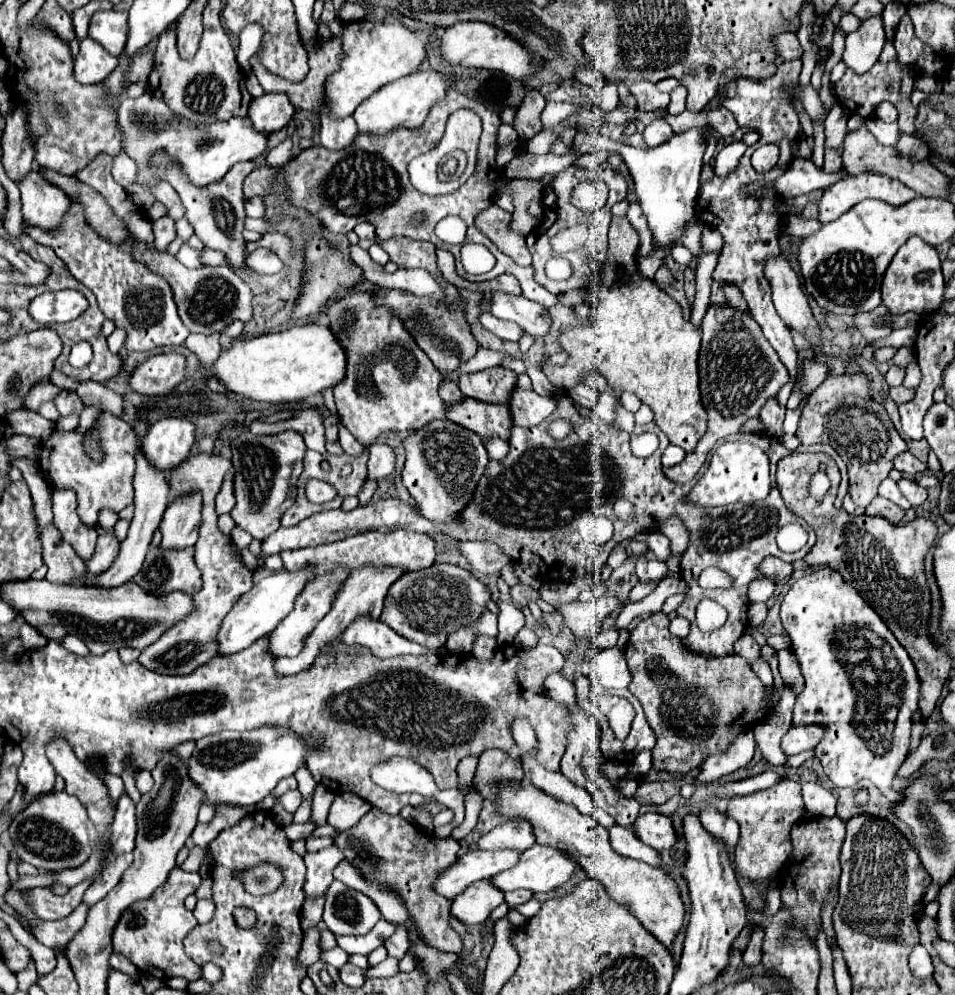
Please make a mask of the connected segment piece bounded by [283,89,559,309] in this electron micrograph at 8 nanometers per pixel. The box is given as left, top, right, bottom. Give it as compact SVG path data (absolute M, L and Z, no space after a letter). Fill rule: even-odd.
M451 89L451 91L447 91L447 95L443 99L439 99L433 105L433 109L429 111L429 117L425 119L423 127L419 127L419 129L395 131L393 135L385 135L385 139L377 139L375 135L361 135L359 133L355 137L353 147L347 147L345 151L327 151L325 147L311 147L307 151L301 151L299 157L293 157L283 167L289 203L309 211L333 235L345 235L345 231L351 231L357 223L369 221L371 225L375 225L377 235L381 239L389 239L393 235L405 235L405 237L411 237L411 239L431 241L435 247L443 247L443 249L447 249L447 251L451 251L455 255L457 275L461 275L467 281L475 281L475 275L467 275L463 271L461 255L459 255L461 245L447 245L441 239L437 239L435 233L433 233L435 225L443 217L457 215L457 217L461 217L467 223L465 243L485 245L497 259L497 263L493 267L493 273L477 275L477 281L487 281L487 279L493 279L497 275L511 273L511 275L515 275L519 279L523 295L527 295L529 299L533 299L533 301L537 301L537 303L541 303L543 307L549 309L549 307L557 305L559 301L557 301L555 295L551 295L547 289L543 289L541 285L535 283L533 267L519 267L511 257L503 255L473 223L475 215L479 211L487 209L493 203L495 191L493 191L491 183L497 177L501 177L501 171L495 165L497 127L499 125L501 125L501 121L497 119L495 111L489 111L487 107L477 105L477 101L467 99L463 93ZM457 109L471 109L483 121L483 135L481 135L481 145L479 145L477 169L475 169L475 173L469 177L469 181L459 191L451 193L451 199L435 199L431 195L419 193L411 185L409 173L407 173L407 165L409 165L409 161L413 157L417 157L421 153L427 153L429 149L433 149L441 141L443 131L445 131L445 123L447 123L451 111L457 111ZM475 175L483 175L483 177L475 177ZM417 213L423 215L421 225L413 225L411 223L413 215L417 215Z

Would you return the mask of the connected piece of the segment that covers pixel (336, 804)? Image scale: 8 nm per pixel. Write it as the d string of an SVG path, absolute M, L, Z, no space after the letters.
M351 793L337 795L329 809L327 823L339 831L345 831L345 829L351 829L369 809L371 805L367 801L361 801L359 797L353 797Z

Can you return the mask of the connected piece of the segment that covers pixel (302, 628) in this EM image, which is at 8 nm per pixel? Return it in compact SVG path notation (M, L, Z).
M325 575L325 579L315 579L315 581L307 583L305 589L295 599L293 611L277 625L275 631L269 633L267 651L275 659L279 659L279 657L295 657L295 655L301 653L301 649L305 645L305 639L311 635L311 631L315 629L319 619L329 611L329 603L333 603L333 591L337 591L337 587L341 587L341 583L333 583L333 579L337 579L337 575Z

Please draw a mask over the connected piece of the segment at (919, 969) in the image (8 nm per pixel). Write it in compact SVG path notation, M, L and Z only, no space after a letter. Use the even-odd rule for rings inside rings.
M917 945L917 949L913 949L913 953L909 955L909 967L917 977L931 977L933 963L929 953L921 945Z

